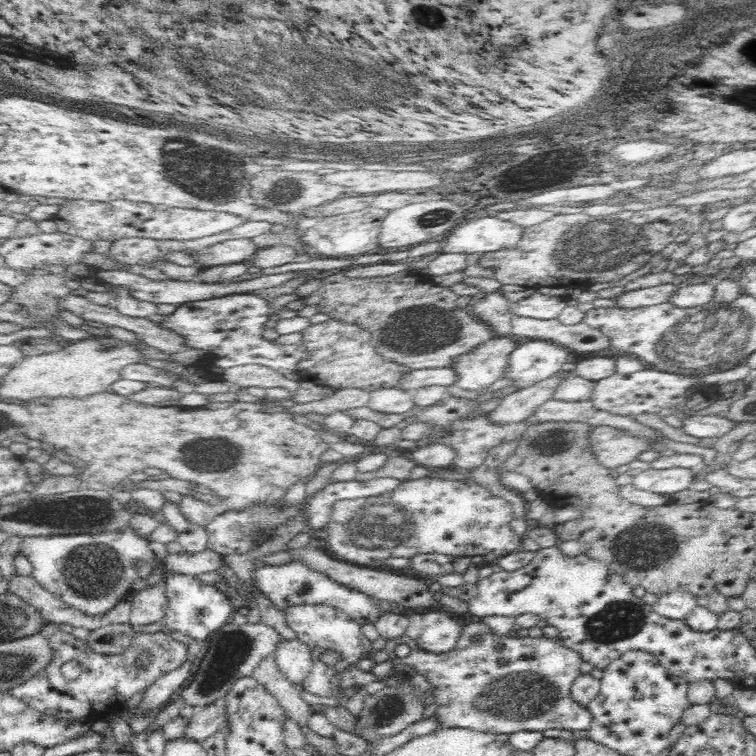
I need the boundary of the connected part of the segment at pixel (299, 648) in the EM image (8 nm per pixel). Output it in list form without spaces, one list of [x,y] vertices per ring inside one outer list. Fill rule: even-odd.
[[[283,639],[274,653],[278,669],[290,682],[302,684],[310,675],[313,660],[308,645],[298,639]]]

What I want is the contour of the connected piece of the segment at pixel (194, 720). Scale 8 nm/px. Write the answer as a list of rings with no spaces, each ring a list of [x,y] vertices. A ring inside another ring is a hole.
[[[221,701],[210,704],[207,708],[197,710],[188,721],[184,738],[204,743],[216,734],[226,722],[226,704]]]

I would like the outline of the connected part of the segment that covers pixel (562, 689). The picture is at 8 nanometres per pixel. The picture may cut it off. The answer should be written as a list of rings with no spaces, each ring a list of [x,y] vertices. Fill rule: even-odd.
[[[480,620],[470,626],[463,626],[456,646],[448,652],[442,654],[424,652],[418,648],[416,641],[404,633],[398,638],[386,641],[384,654],[386,658],[393,659],[394,664],[404,663],[412,668],[412,674],[424,675],[430,681],[432,689],[429,694],[436,699],[434,704],[438,707],[436,716],[439,719],[439,728],[462,728],[495,735],[511,735],[513,732],[542,732],[547,729],[577,732],[589,730],[592,725],[592,714],[586,707],[577,704],[571,695],[573,683],[581,676],[580,664],[583,660],[575,650],[564,646],[559,637],[498,636],[491,632],[483,620]],[[476,636],[480,636],[482,640],[475,642]],[[398,644],[408,644],[411,650],[408,656],[400,658],[394,654]]]

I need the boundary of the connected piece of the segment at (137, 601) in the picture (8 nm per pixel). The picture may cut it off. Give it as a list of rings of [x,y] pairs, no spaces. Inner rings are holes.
[[[164,580],[133,593],[129,599],[131,601],[129,615],[131,626],[146,626],[146,624],[154,624],[163,620],[168,604]]]

